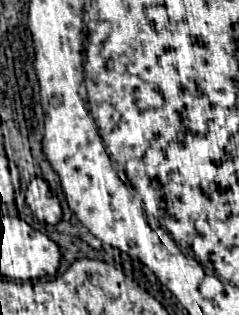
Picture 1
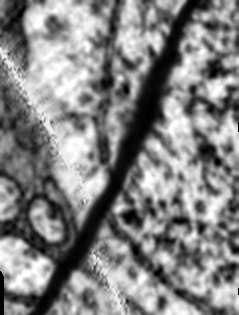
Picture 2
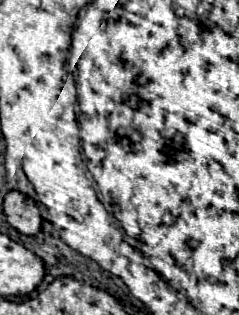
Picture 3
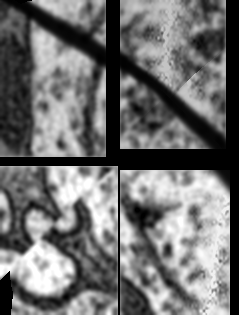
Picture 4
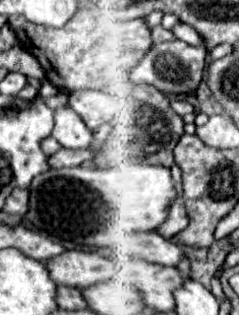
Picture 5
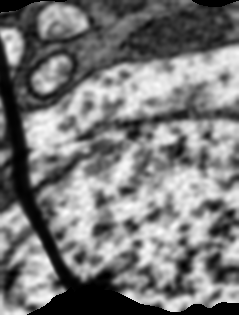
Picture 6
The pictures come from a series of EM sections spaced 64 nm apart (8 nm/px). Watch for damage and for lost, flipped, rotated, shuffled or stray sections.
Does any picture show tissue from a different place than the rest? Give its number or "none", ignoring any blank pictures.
5

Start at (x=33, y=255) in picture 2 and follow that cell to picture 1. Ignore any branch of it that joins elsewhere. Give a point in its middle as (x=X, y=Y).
(x=9, y=245)

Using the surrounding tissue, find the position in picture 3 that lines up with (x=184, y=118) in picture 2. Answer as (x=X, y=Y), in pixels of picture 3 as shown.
(x=208, y=145)

